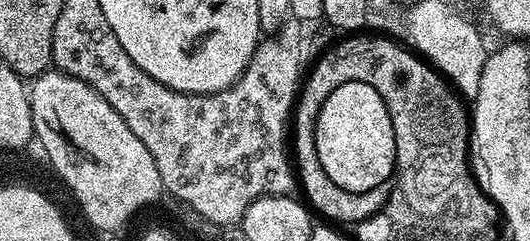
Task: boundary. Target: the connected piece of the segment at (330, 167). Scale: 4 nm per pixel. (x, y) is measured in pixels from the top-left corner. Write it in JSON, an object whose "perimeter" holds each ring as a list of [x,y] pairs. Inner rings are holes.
{"perimeter":[[[349,81],[345,85],[337,85],[337,89],[333,89],[329,97],[325,97],[325,105],[321,105],[315,126],[315,145],[317,157],[321,157],[325,173],[329,173],[329,181],[333,181],[333,185],[340,192],[364,193],[396,174],[394,127],[389,117],[389,109],[385,109],[385,101],[381,101],[381,93],[377,93],[373,85]]]}

